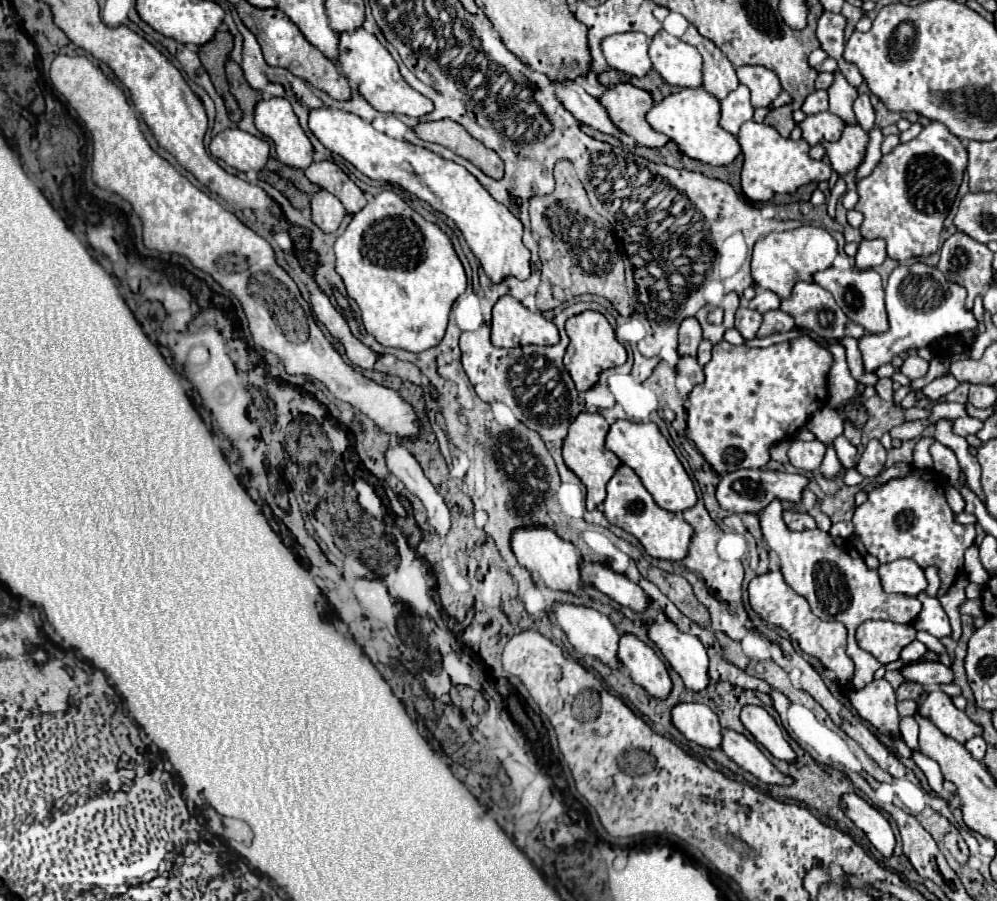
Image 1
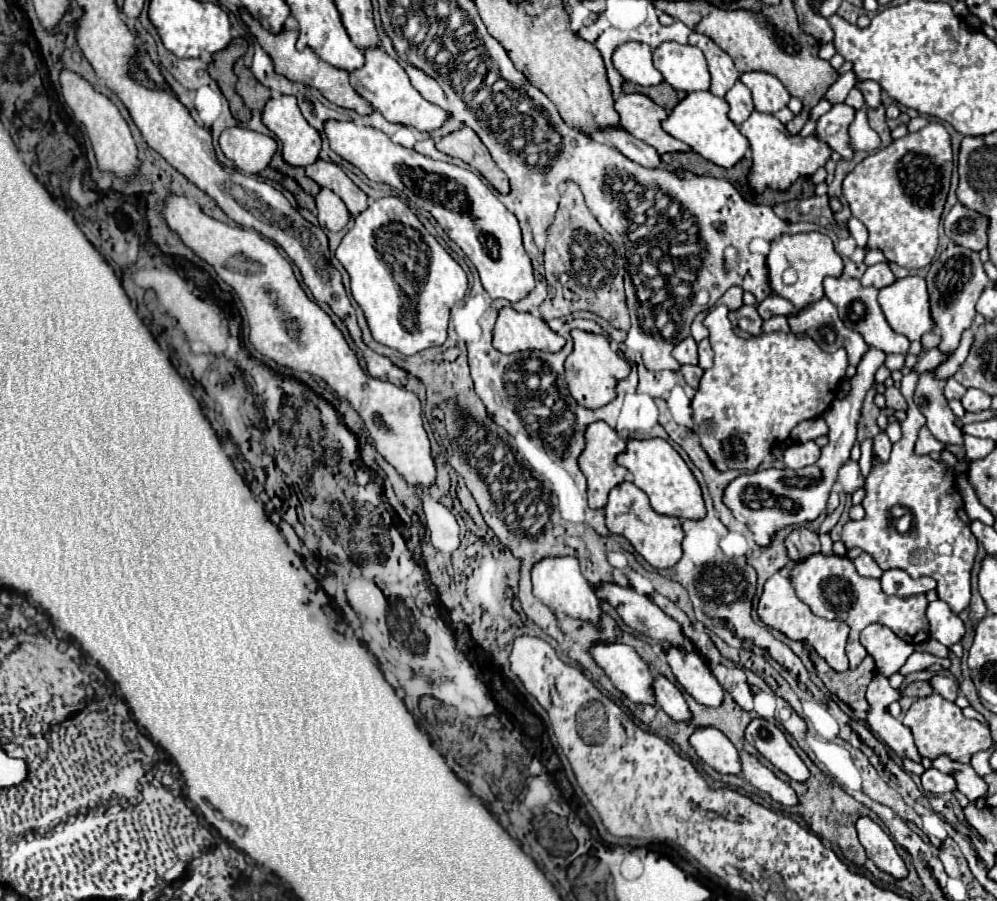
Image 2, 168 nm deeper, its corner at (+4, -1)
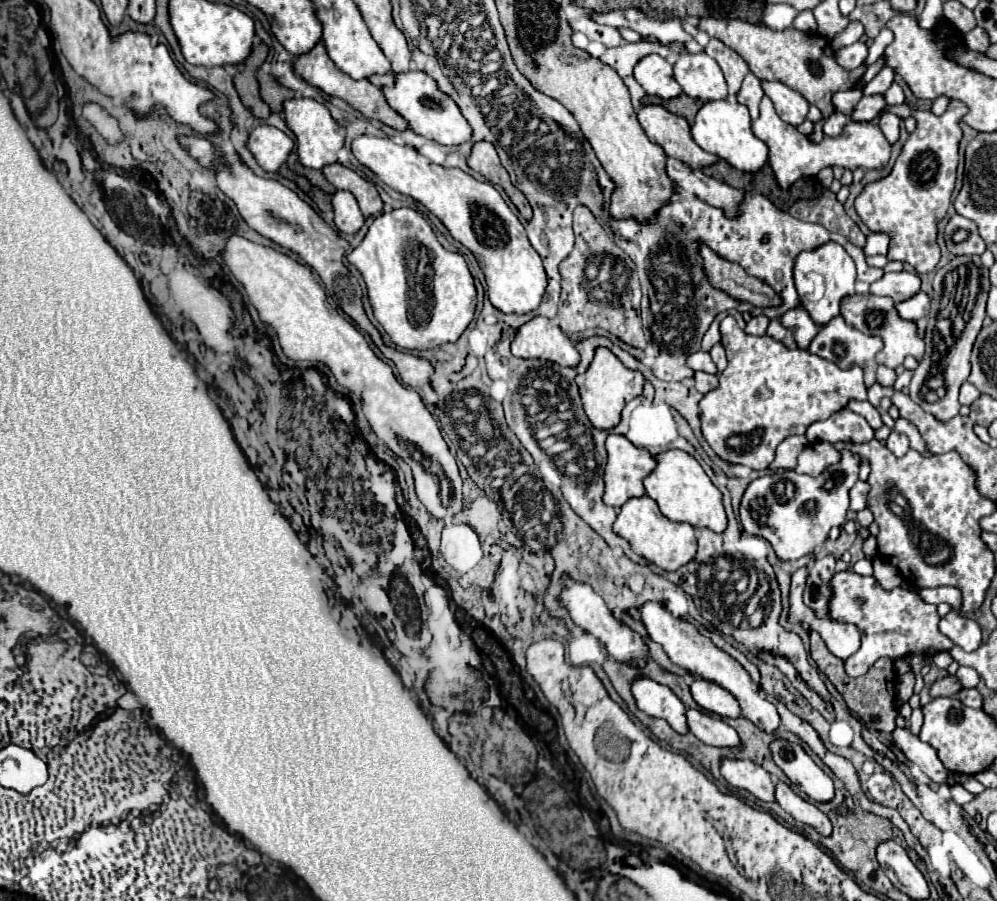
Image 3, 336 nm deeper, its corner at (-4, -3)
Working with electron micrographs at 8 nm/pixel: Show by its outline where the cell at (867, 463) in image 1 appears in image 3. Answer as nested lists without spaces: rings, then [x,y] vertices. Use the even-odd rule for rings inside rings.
[[[891,433],[887,439],[887,447],[895,457],[903,457],[909,451],[909,437],[905,433]]]

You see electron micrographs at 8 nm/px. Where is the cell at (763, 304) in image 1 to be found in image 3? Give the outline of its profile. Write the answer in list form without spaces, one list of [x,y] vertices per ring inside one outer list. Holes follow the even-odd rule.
[[[797,307],[797,309],[791,309],[787,311],[783,317],[781,317],[781,323],[791,329],[791,333],[795,335],[795,341],[797,341],[797,347],[799,349],[809,349],[809,343],[811,339],[817,335],[819,327],[811,321],[811,317],[807,315],[807,311],[803,307]]]

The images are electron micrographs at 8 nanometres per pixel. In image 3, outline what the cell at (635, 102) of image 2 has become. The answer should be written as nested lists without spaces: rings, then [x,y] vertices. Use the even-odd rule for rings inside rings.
[[[645,105],[639,113],[639,123],[645,129],[651,143],[663,147],[663,151],[679,159],[689,167],[709,167],[717,163],[719,157],[703,151],[691,137],[691,127],[683,117],[669,113],[661,105]]]

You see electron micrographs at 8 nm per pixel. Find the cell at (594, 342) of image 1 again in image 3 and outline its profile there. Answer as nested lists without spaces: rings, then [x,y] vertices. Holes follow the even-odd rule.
[[[599,347],[595,351],[595,359],[589,365],[589,369],[583,375],[577,375],[575,379],[581,399],[583,399],[583,407],[585,407],[585,415],[589,417],[591,425],[595,429],[605,429],[611,431],[613,427],[619,425],[621,421],[621,411],[623,407],[639,397],[643,393],[643,385],[645,385],[645,377],[639,371],[631,371],[627,369],[609,349]]]

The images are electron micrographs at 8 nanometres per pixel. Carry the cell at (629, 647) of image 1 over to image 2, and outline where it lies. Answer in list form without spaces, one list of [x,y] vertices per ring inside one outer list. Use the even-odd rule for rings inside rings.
[[[655,675],[651,689],[653,689],[653,695],[655,695],[657,707],[661,707],[671,719],[675,719],[675,721],[691,719],[689,707],[685,703],[681,691],[665,675]]]

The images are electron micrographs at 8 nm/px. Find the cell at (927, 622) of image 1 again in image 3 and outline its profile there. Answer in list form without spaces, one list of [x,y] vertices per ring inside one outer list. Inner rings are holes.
[[[951,611],[947,617],[941,619],[939,629],[943,635],[947,635],[955,645],[959,645],[963,651],[975,651],[981,645],[981,627],[977,621],[971,621],[955,611]]]

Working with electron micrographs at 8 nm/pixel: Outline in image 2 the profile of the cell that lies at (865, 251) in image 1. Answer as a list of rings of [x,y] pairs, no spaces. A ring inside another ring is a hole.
[[[887,263],[869,265],[867,271],[865,271],[865,275],[861,277],[863,285],[873,285],[877,289],[891,285],[891,281],[895,281],[895,277],[893,277],[893,273],[891,273],[891,269],[889,269]]]

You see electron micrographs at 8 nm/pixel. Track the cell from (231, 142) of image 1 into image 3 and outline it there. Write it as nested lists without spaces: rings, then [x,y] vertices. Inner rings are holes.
[[[257,125],[249,137],[251,153],[255,155],[257,163],[269,173],[277,171],[287,161],[293,145],[295,143],[291,137],[271,125]]]

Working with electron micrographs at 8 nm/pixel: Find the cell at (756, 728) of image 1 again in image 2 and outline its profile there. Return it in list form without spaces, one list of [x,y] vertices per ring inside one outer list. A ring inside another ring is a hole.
[[[757,717],[747,725],[745,739],[767,761],[771,761],[779,771],[783,771],[785,775],[789,775],[795,781],[807,781],[807,777],[809,777],[807,765],[801,761],[801,757],[789,745],[789,741],[785,739],[783,731],[777,725]]]

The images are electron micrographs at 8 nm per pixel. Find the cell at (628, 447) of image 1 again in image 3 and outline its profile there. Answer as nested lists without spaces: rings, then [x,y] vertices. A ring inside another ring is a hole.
[[[671,449],[659,457],[655,457],[659,467],[643,481],[647,495],[659,505],[661,513],[677,523],[689,523],[693,527],[707,527],[715,533],[723,533],[727,529],[727,515],[723,507],[721,491],[711,483],[703,467],[689,453]]]

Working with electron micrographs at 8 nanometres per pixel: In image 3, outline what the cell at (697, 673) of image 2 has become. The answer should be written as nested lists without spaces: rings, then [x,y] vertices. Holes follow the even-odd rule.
[[[695,679],[691,685],[691,695],[701,709],[715,713],[719,717],[737,719],[741,715],[741,707],[739,703],[735,703],[735,697],[729,691],[723,691],[723,687],[715,683]]]

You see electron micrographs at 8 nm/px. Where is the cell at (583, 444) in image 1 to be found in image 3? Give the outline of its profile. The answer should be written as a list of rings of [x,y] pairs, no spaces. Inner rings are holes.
[[[615,433],[607,437],[607,453],[603,501],[619,509],[631,497],[645,495],[643,479],[657,467],[657,461],[647,449],[639,449],[627,437]]]

